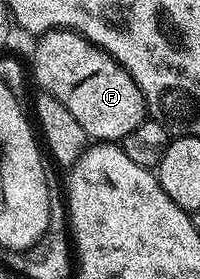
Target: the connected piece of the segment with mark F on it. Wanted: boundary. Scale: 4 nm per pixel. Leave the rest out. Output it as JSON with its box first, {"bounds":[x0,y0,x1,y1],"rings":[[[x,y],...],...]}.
{"bounds":[32,29,147,141],"rings":[[[57,29],[43,32],[36,43],[36,52],[32,55],[32,71],[41,83],[43,90],[54,96],[66,109],[70,109],[78,125],[88,134],[92,141],[122,141],[130,129],[144,122],[147,107],[144,95],[137,83],[112,55],[101,49],[96,43],[69,29]]]}

